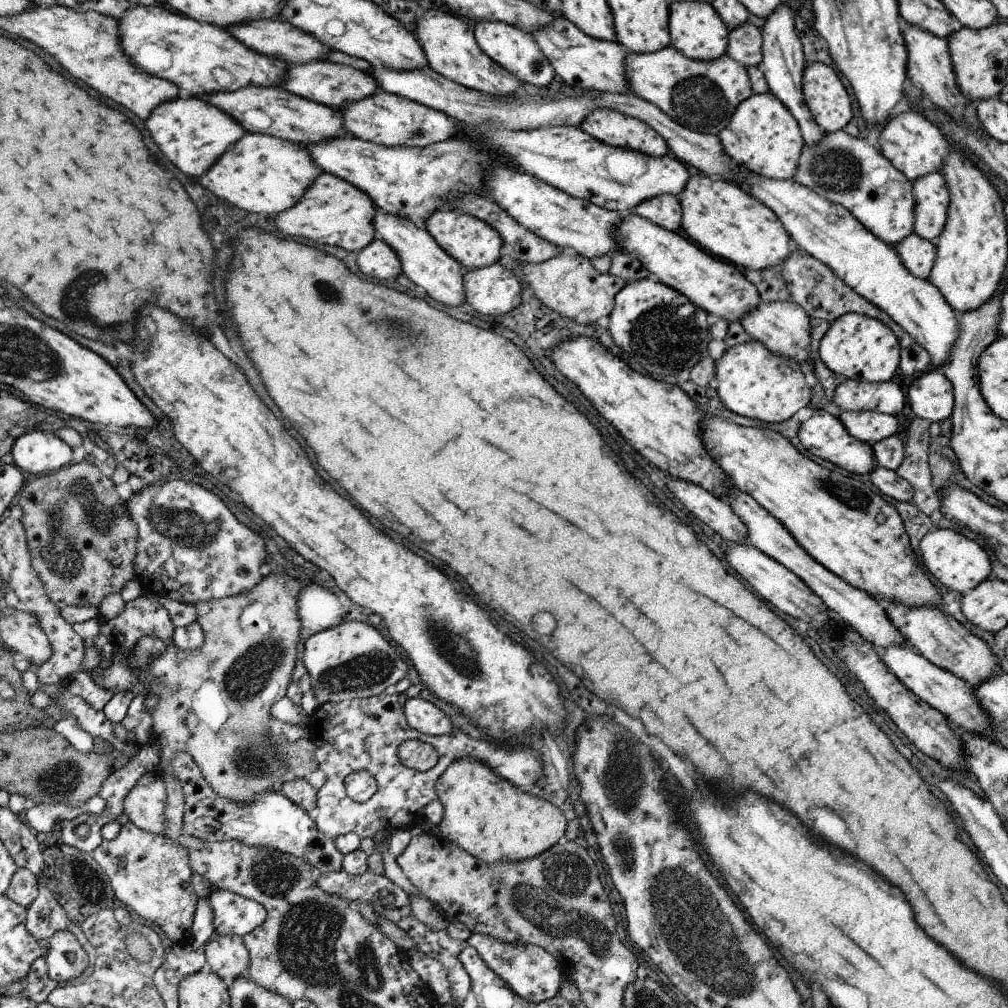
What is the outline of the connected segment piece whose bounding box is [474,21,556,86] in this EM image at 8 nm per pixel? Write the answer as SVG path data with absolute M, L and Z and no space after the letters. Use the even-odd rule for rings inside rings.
M480 21L474 28L475 39L478 46L510 74L517 77L522 84L529 82L534 86L548 86L556 72L550 64L534 37L526 30L498 21Z

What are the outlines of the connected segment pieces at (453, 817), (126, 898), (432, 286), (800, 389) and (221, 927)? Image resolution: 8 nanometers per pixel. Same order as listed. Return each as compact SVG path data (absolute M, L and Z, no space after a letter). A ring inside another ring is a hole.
M477 758L453 760L434 788L444 807L443 819L437 824L441 836L474 858L496 863L499 868L506 862L534 858L565 835L567 822L560 808L518 788Z
M129 820L121 826L114 839L103 840L102 844L95 848L93 856L106 873L117 899L121 900L128 910L134 910L137 917L145 923L152 922L152 924L158 925L158 928L164 930L173 943L181 944L191 941L191 928L196 915L198 897L190 883L194 872L189 865L188 847L182 846L174 840L170 841L165 835L142 830Z
M382 209L377 210L375 217L376 238L389 243L398 253L402 261L402 270L414 284L424 288L428 296L446 304L446 306L460 306L465 302L463 291L463 268L455 261L426 230L418 227L409 220L388 214Z
M760 341L730 347L716 364L716 390L724 406L737 415L756 420L759 425L784 422L811 403L811 388L799 364L770 352Z
M213 889L209 903L213 912L214 936L243 937L264 924L267 917L263 904L229 890Z

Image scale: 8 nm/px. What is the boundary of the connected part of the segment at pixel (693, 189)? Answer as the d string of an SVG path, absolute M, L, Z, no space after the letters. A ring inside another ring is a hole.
M692 171L678 199L682 209L680 228L689 235L688 238L692 238L694 244L714 257L717 256L729 263L733 262L742 270L746 268L775 270L775 267L778 267L777 264L782 265L788 253L791 253L788 251L789 232L784 228L774 211L762 204L758 199L755 199L751 194L748 194L742 187L734 184L734 182L712 178L710 175Z

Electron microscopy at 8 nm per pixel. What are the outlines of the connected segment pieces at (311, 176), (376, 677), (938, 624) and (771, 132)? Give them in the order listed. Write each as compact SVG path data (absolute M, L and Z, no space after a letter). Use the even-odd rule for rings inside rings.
M246 132L209 172L206 178L200 178L204 188L246 212L258 214L278 214L292 209L315 179L324 173L305 146L272 135L250 132Z
M362 621L342 622L308 638L303 662L321 711L329 702L368 698L384 693L388 686L394 686L402 678L408 677L410 672L400 649L391 644L374 626Z
M878 599L884 607L889 620L903 634L906 642L920 655L941 669L947 670L965 680L972 688L979 687L996 674L1002 674L998 657L990 650L987 642L972 634L954 617L938 607L915 607L908 609L904 605Z
M756 93L742 101L719 134L721 145L734 164L769 179L790 179L805 145L796 117L774 94Z

